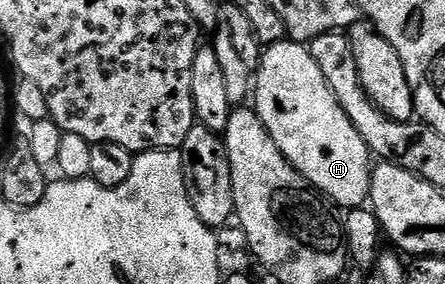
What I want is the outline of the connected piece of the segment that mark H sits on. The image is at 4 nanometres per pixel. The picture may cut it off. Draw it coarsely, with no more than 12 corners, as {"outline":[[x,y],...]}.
{"outline":[[269,44],[252,106],[339,208],[370,198],[372,152],[309,46]]}

